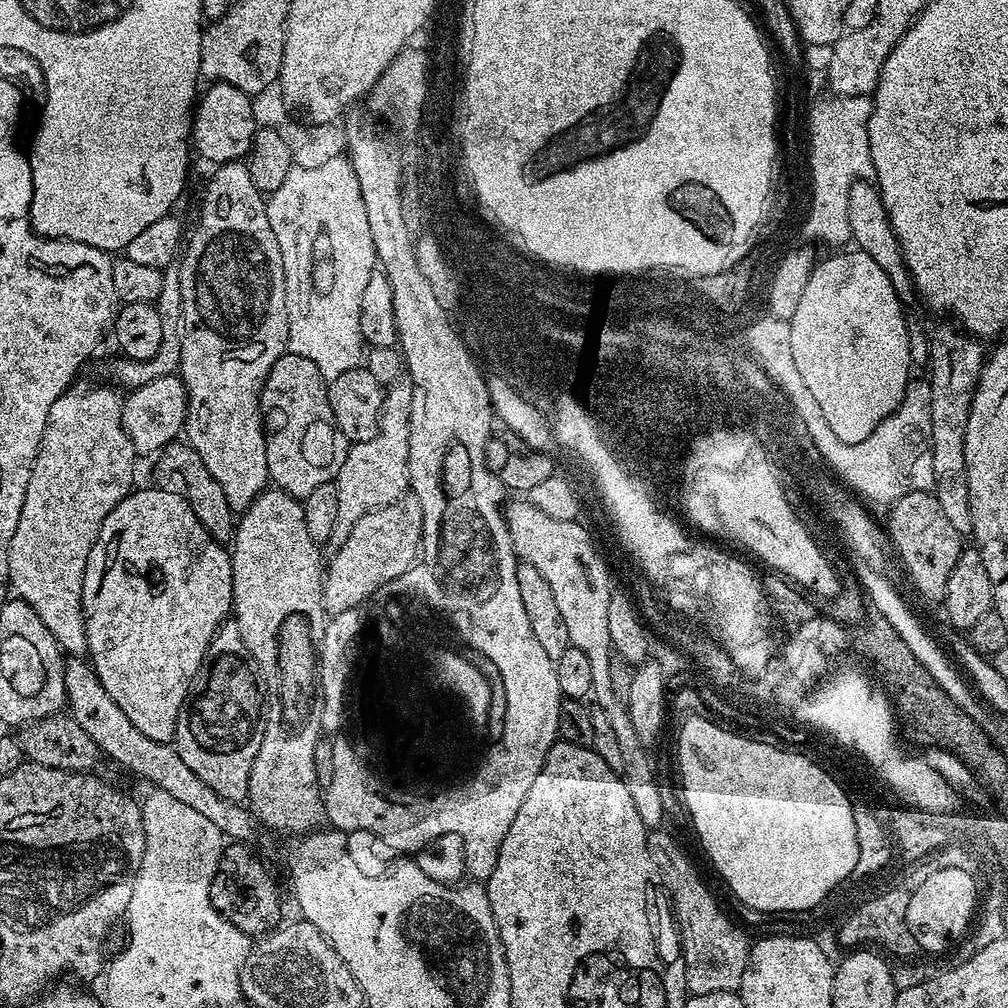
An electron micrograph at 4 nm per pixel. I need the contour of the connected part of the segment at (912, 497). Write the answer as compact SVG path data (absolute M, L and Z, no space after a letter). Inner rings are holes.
M911 492L898 498L891 505L886 523L886 533L891 545L903 552L903 560L908 562L912 576L923 588L922 594L926 600L935 597L943 601L946 594L946 582L954 570L962 551L962 534L954 530L954 526L946 519L942 506L938 506L938 498L932 492Z

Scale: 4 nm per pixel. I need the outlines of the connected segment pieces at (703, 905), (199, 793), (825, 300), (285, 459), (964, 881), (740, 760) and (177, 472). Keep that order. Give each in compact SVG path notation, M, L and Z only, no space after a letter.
M665 830L648 833L648 845L660 878L670 901L671 911L676 911L676 924L680 927L680 948L684 961L684 983L691 995L736 992L742 982L742 974L748 965L750 939L720 909L702 877L696 873L688 856L676 845L676 840Z
M65 659L64 681L68 695L67 711L78 722L78 726L82 726L82 730L86 730L90 738L94 738L94 746L98 746L101 754L107 759L109 756L114 763L121 764L126 771L141 776L148 786L166 790L166 794L178 798L178 802L186 802L186 806L198 810L198 814L205 818L210 818L210 822L214 822L214 826L218 826L218 830L222 830L229 841L251 841L252 824L254 825L251 811L243 803L214 794L214 790L210 790L210 786L206 786L202 778L198 778L198 774L194 774L194 770L190 770L190 766L182 762L178 750L171 743L163 744L146 738L146 734L142 734L142 730L138 730L138 726L134 726L134 722L130 722L126 714L122 714L118 702L114 702L114 698L106 694L102 682L96 677L96 672L87 659Z
M848 250L837 251L840 252L837 256L828 256L813 267L806 290L802 290L799 305L793 311L786 347L794 358L794 366L798 366L802 382L806 382L806 390L810 390L814 402L818 402L826 426L830 426L842 442L853 444L868 438L902 402L913 366L906 308L898 294L894 294L886 270L882 270L870 254L844 251Z
M285 351L278 362L274 362L264 388L260 391L260 413L264 415L268 478L275 487L302 502L313 490L318 490L318 486L335 481L338 470L342 470L342 462L346 462L350 442L334 422L328 401L328 384L310 358Z
M946 869L930 876L912 900L907 922L910 934L918 938L920 952L944 952L956 939L969 931L968 912L972 912L972 891L978 886L976 878L963 870Z
M707 715L690 717L680 724L680 741L676 744L676 756L680 759L680 784L684 787L684 804L692 815L692 824L696 827L696 836L704 847L710 863L716 867L716 872L728 883L728 888L748 908L753 908L756 914L762 914L767 908L801 908L806 902L817 900L829 892L833 884L840 881L840 876L854 866L856 860L856 833L854 812L847 795L840 794L840 788L824 776L824 772L816 772L816 767L806 763L806 758L784 756L783 750L772 742L765 742L751 735L739 736L736 732L727 732L727 727L721 726L715 719Z
M177 438L165 448L160 449L155 457L156 465L152 468L155 487L166 490L170 494L178 494L194 510L198 522L206 526L206 530L219 544L227 545L234 536L234 513L230 502L226 502L226 494L222 494L222 486L214 482L210 470L202 463L202 458L192 449L191 444Z

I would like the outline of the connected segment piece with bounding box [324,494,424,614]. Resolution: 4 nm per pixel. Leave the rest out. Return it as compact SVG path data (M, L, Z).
M405 494L400 499L358 518L340 548L335 549L332 561L327 561L324 573L324 611L335 614L358 607L386 582L398 578L420 555L422 530L422 502Z

